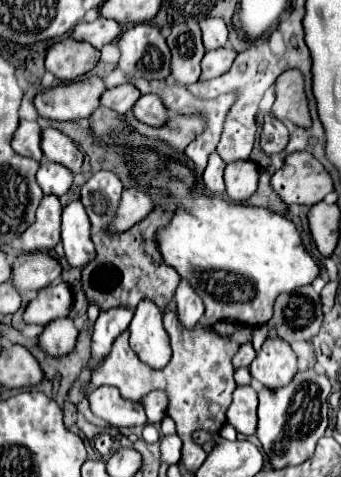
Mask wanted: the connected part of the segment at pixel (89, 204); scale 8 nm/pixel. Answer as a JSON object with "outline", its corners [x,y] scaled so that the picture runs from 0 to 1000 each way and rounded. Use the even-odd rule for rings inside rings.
{"outline":[[[314,356],[273,365],[238,394],[238,428],[255,440],[267,474],[302,478],[320,461],[331,461],[337,436],[349,432],[349,415],[361,403],[355,377]]]}

